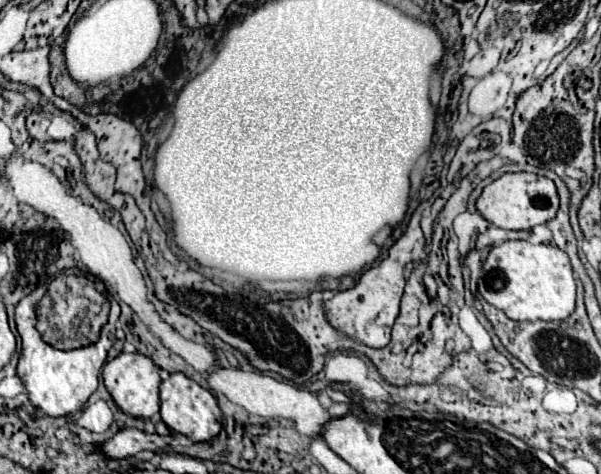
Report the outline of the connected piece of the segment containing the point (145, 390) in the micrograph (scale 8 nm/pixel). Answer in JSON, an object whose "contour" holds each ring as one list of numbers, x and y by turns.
{"contour":[[120,353,118,357,114,357,112,361,108,361,104,365,102,377,104,377,104,385,106,385,108,393,112,395,112,399,124,413,128,413,132,417,140,417,140,419,150,419,154,413,158,413,160,375,158,375,158,367,152,363,152,359,148,359,140,353]]}

